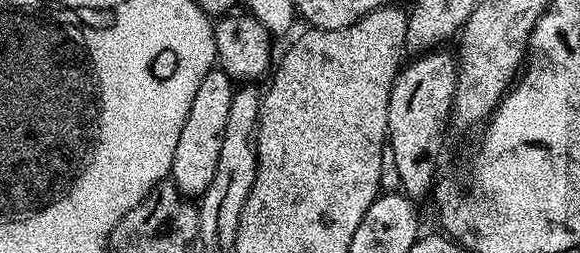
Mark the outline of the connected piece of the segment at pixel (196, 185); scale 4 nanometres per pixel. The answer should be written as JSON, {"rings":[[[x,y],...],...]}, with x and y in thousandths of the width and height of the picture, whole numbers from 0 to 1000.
{"rings":[[[371,269],[345,316],[345,348],[331,395],[331,427],[324,427],[324,474],[317,474],[317,506],[310,506],[310,557],[303,565],[303,617],[297,617],[293,704],[300,739],[322,783],[340,787],[366,727],[366,696],[372,696],[372,632],[379,632],[379,569],[386,569],[386,502],[393,478],[393,427],[400,427],[400,379],[407,352],[405,312],[395,308],[381,269]]]}

